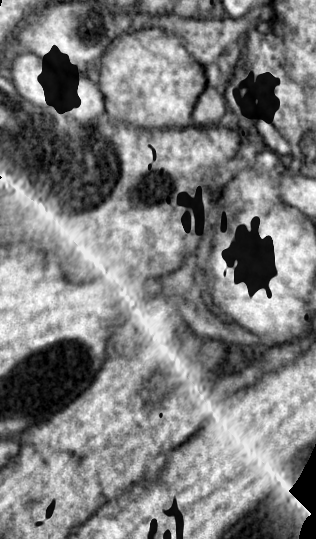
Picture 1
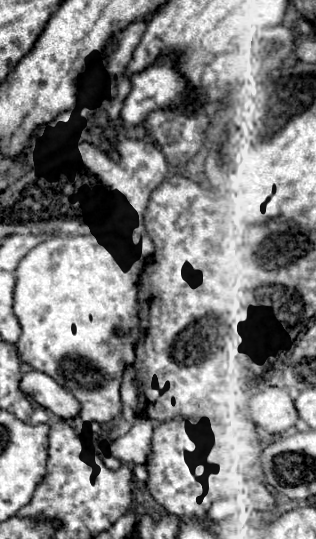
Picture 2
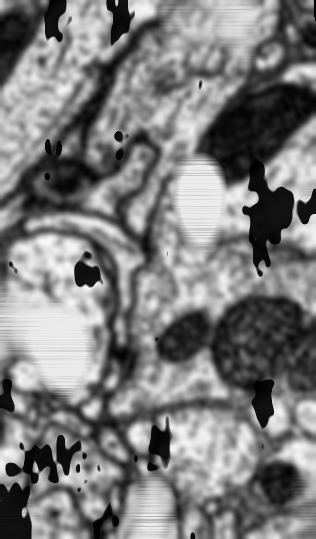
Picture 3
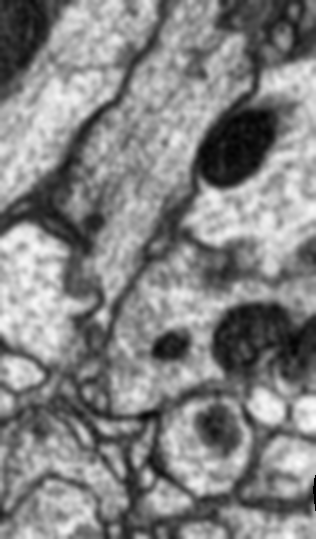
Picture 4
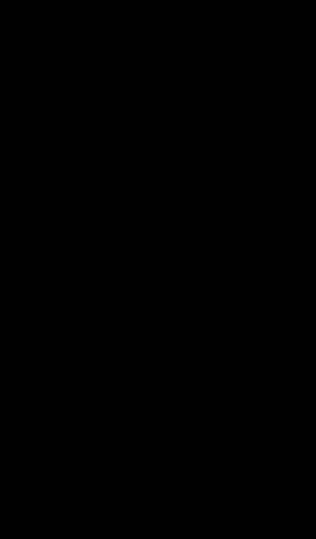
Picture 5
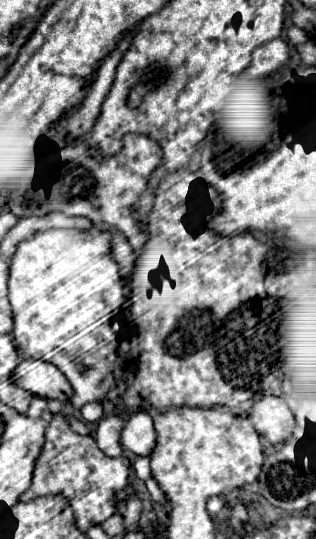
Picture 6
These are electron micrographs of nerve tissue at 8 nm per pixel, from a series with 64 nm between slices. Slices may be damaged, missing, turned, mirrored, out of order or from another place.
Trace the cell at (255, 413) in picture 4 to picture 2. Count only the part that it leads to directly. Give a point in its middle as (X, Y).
(272, 409)

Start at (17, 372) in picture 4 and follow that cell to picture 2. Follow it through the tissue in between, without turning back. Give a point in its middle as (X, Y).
(45, 391)

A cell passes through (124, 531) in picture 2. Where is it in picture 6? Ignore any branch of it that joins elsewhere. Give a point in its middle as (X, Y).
(114, 525)

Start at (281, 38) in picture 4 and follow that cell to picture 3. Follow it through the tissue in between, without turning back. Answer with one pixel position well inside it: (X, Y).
(272, 56)

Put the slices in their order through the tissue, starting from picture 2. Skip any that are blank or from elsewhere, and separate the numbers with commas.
2, 6, 3, 1, 4

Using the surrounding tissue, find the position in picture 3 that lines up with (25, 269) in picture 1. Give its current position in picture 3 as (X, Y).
(293, 241)

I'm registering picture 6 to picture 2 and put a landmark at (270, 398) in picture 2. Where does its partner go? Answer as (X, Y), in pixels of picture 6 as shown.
(272, 409)

